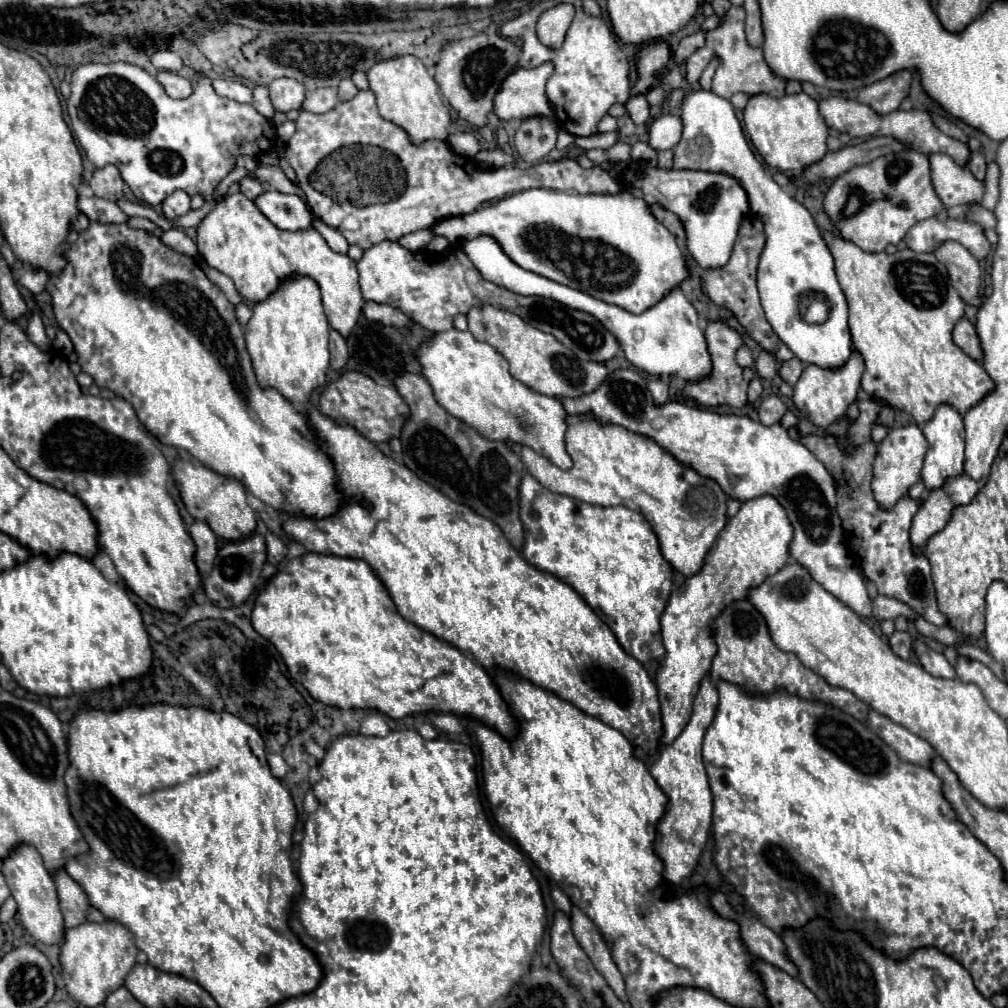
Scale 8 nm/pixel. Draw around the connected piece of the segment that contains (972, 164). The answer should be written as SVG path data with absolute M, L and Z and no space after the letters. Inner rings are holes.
M973 152L971 158L969 158L967 168L971 170L971 174L973 174L979 182L985 182L985 168L987 168L987 164L985 164L983 152Z

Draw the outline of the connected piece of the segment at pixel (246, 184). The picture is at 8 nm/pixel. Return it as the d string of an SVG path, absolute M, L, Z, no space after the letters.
M251 176L241 178L239 184L241 184L241 192L243 192L247 198L251 198L251 200L255 200L257 196L261 196L261 194L267 190L267 184L263 184L263 182L259 182L257 178L251 178Z

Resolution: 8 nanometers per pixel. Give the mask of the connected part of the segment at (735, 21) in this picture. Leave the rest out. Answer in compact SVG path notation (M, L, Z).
M732 6L728 10L727 16L723 18L723 24L705 34L705 46L695 50L687 60L687 66L685 66L687 82L689 84L697 82L701 72L707 68L707 64L713 58L719 58L719 66L713 76L713 92L717 96L731 98L735 92L745 92L745 94L767 94L773 98L783 98L785 96L785 80L773 76L773 72L769 70L769 66L763 60L761 48L751 48L745 42L743 22L745 22L745 10L741 6Z

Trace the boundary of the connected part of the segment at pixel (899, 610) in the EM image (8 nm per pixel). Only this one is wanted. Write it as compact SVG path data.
M877 596L873 600L873 616L881 622L881 620L893 620L897 616L905 616L909 620L913 620L917 614L903 602L897 602L895 598L887 598L887 596Z

